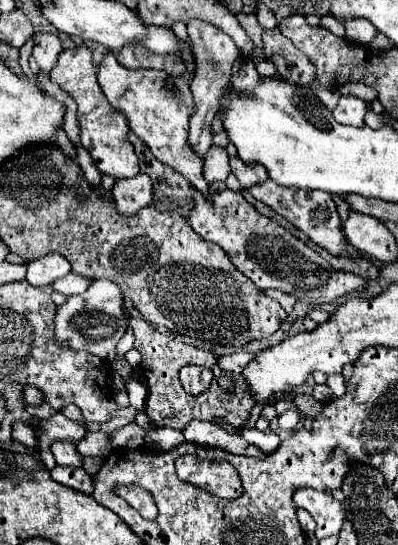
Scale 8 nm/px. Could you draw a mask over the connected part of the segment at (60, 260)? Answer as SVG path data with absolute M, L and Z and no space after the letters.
M49 253L27 265L27 281L33 287L51 285L55 279L65 277L71 271L71 263L61 253Z

